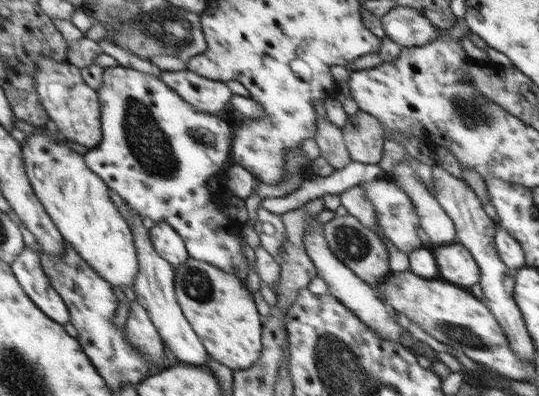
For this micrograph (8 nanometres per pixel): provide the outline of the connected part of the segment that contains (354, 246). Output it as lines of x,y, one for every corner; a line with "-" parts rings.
336,214
333,219
324,224
323,231
329,247
344,266
349,266
371,286
378,284
389,273
389,252
385,244
374,231
366,228
355,216

